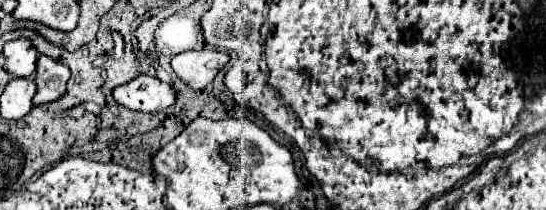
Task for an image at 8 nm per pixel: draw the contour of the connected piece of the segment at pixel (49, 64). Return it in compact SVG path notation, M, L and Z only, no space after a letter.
M41 54L37 60L37 78L35 78L37 94L35 94L33 102L45 104L45 102L53 102L55 98L61 98L69 76L71 76L71 72L69 72L67 64Z

